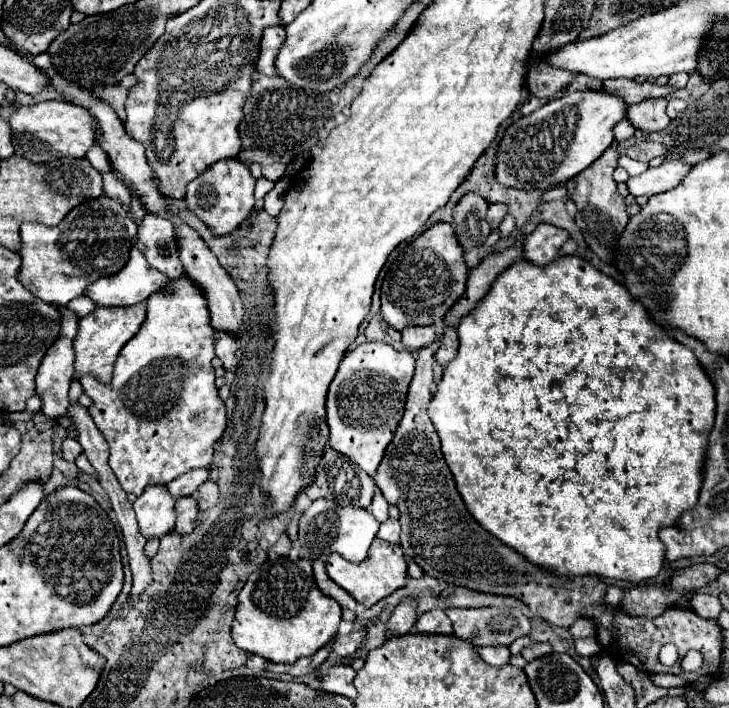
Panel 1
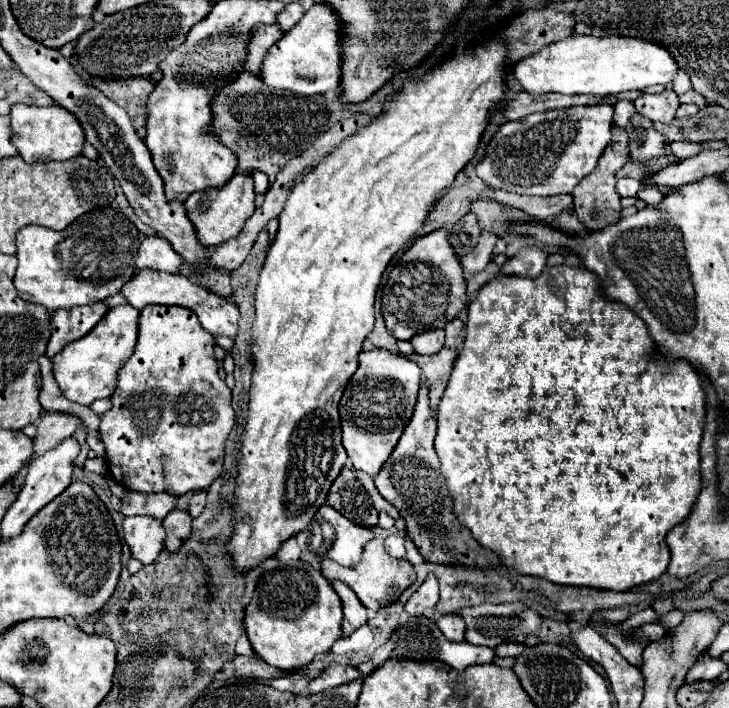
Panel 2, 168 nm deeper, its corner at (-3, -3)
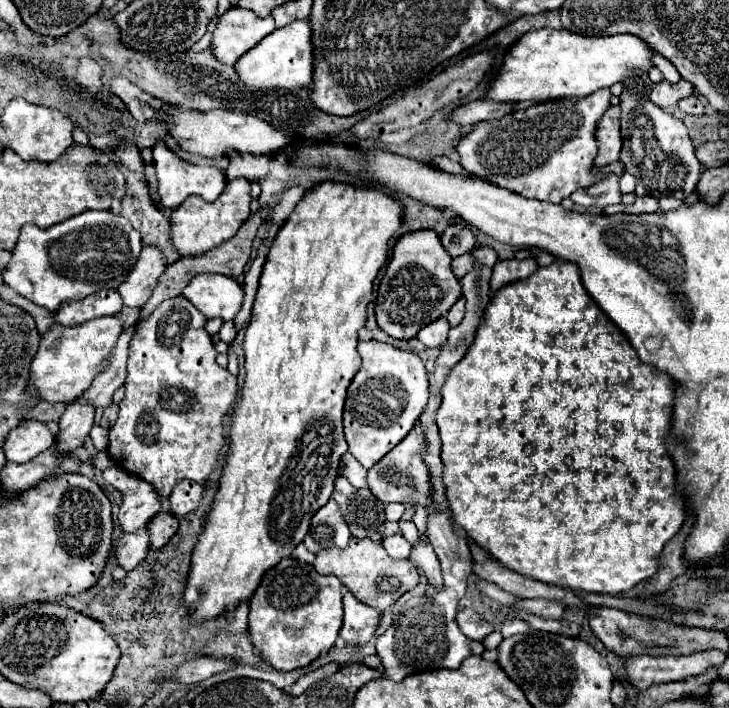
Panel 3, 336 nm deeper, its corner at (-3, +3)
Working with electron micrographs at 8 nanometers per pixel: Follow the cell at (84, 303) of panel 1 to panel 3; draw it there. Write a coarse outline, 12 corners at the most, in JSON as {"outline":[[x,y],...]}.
{"outline":[[144,246],[118,286],[124,304],[142,308],[164,270],[162,248]]}

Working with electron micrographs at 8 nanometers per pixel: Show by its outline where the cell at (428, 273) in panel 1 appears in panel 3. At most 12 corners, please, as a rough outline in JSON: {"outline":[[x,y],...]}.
{"outline":[[434,230],[404,234],[378,326],[408,340],[462,296]]}

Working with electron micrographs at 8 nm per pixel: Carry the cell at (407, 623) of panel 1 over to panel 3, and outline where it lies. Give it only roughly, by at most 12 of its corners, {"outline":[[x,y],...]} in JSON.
{"outline":[[424,538],[410,560],[426,574],[430,586],[442,586],[440,562]]}

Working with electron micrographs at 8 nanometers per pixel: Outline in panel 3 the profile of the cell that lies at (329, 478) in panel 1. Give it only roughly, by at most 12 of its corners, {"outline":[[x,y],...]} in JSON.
{"outline":[[338,476],[332,498],[352,536],[382,540],[384,504]]}

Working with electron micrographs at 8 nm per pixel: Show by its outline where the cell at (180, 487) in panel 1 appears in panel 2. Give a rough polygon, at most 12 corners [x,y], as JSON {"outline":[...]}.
{"outline":[[124,488],[124,516],[154,516],[162,520],[174,510],[176,498],[142,494]]}

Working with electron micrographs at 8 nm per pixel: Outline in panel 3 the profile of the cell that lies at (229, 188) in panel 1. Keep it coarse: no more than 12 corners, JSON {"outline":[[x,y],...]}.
{"outline":[[228,180],[206,202],[172,214],[176,250],[198,256],[232,238],[250,216],[250,180]]}

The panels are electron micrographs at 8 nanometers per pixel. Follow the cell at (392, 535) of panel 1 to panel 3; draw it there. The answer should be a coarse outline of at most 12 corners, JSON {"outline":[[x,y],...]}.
{"outline":[[402,534],[382,540],[386,552],[394,560],[404,560],[412,550]]}

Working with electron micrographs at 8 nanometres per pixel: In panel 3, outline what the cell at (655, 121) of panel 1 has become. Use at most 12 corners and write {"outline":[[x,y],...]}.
{"outline":[[662,80],[654,84],[650,100],[668,110],[694,94],[692,84]]}

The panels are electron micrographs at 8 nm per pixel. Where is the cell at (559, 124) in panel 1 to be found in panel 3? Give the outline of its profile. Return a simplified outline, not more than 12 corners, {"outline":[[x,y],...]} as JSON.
{"outline":[[610,90],[478,122],[462,166],[560,204],[600,176]]}

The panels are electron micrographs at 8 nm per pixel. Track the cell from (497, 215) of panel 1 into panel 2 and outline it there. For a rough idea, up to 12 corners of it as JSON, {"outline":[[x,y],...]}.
{"outline":[[482,232],[474,252],[460,260],[464,272],[482,272],[492,260],[496,236]]}

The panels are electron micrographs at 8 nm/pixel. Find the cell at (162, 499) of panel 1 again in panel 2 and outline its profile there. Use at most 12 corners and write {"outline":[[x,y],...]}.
{"outline":[[124,518],[132,558],[152,564],[164,548],[162,520]]}

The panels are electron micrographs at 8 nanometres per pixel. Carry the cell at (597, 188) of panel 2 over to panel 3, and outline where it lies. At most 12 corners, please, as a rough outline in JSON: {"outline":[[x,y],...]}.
{"outline":[[610,106],[596,130],[592,174],[618,162],[620,106]]}

